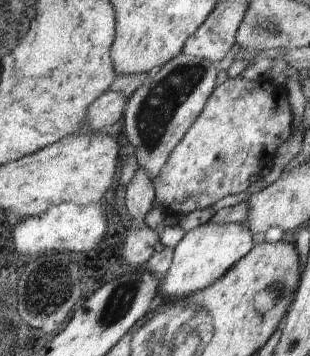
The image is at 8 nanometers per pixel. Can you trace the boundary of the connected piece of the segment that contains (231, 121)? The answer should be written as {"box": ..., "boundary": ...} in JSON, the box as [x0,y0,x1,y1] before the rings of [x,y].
{"box":[153,75,292,216],"boundary":[[[261,75],[255,81],[247,81],[240,76],[227,78],[213,89],[205,107],[196,121],[187,129],[181,141],[169,155],[161,173],[153,179],[153,205],[162,207],[167,215],[181,216],[195,210],[210,207],[227,195],[245,192],[249,177],[258,168],[267,167],[275,157],[277,147],[286,141],[292,122],[291,107],[287,102],[287,85],[275,85]]]}

